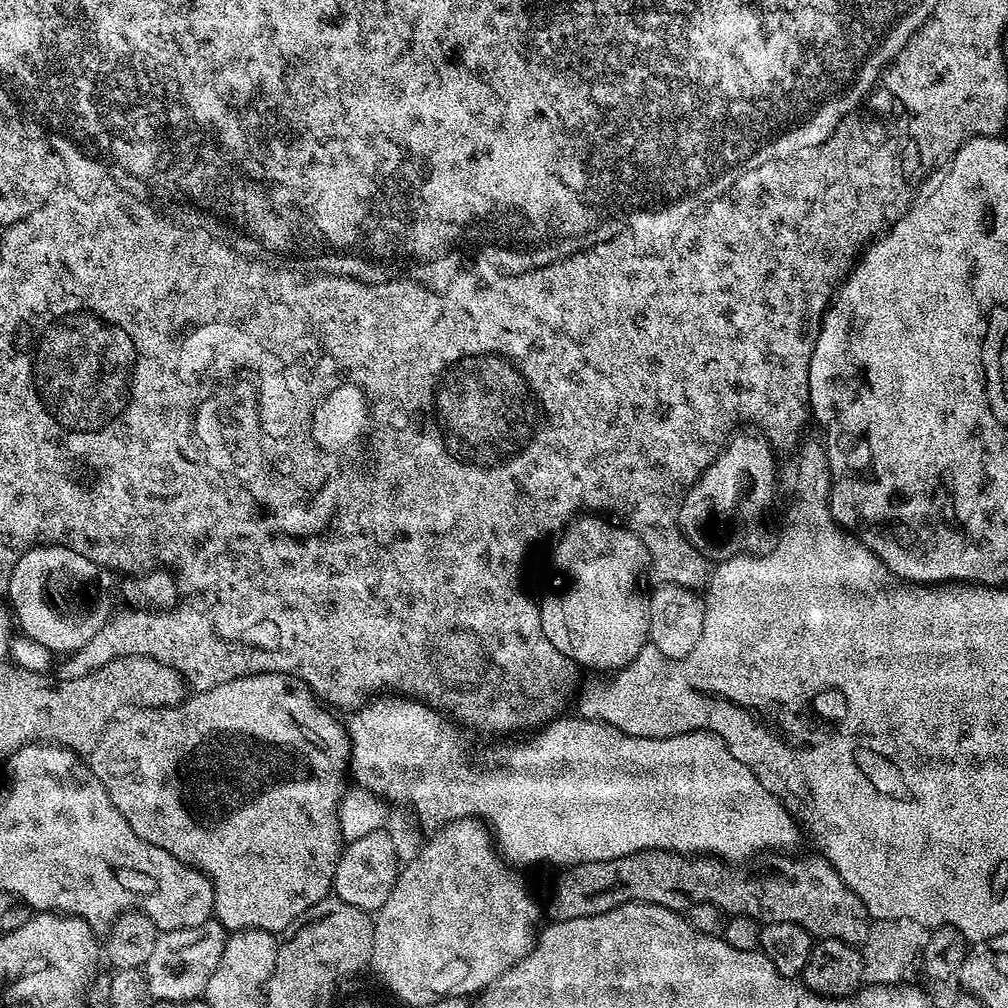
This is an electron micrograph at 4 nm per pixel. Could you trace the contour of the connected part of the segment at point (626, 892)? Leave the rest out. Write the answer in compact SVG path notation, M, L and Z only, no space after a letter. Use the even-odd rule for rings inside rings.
M643 848L640 852L626 854L622 858L573 864L565 867L563 871L561 871L564 873L557 878L556 885L552 888L552 901L549 902L548 908L546 904L546 912L547 915L548 912L552 915L551 919L553 921L558 921L569 920L570 918L586 918L594 914L602 914L603 912L609 912L612 908L618 907L619 904L657 904L663 908L669 908L671 912L683 913L694 902L710 902L714 906L718 906L721 913L734 916L748 916L761 925L769 924L770 922L794 922L798 926L805 928L814 938L841 940L853 946L863 945L870 923L870 909L866 906L862 906L862 898L858 898L858 894L854 894L854 890L850 890L850 886L846 882L842 882L841 876L834 870L834 866L830 866L830 862L825 860L823 856L819 854L811 854L812 856L792 855L796 854L785 854L780 850L769 850L763 854L757 855L755 858L749 859L747 862L729 862L723 858L717 858L707 854L685 854L682 852L667 852L661 848Z

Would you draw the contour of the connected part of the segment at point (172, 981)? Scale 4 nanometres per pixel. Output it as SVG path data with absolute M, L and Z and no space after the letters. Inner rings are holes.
M215 918L198 926L160 932L142 969L148 980L149 997L157 1002L200 1000L206 990L206 982L210 982L210 974L214 974L218 966L225 939L226 929Z

